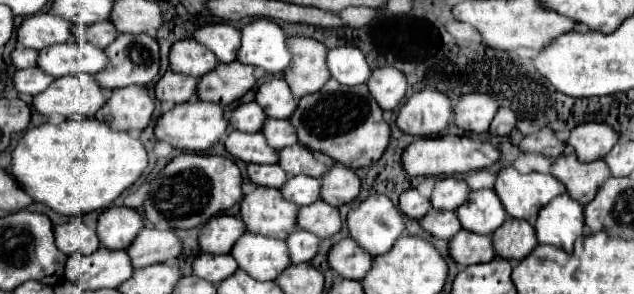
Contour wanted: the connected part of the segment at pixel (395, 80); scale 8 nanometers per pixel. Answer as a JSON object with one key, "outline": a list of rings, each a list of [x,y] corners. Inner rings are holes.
{"outline":[[[377,67],[367,79],[371,97],[379,103],[383,111],[393,111],[401,103],[407,91],[407,81],[403,73],[395,67]]]}

